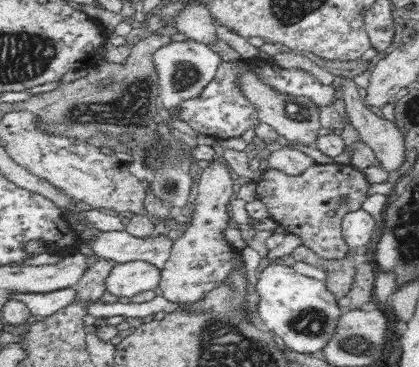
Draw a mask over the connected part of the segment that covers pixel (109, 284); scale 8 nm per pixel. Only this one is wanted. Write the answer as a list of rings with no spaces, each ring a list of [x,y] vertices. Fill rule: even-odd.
[[[130,261],[126,264],[114,264],[104,278],[104,292],[112,296],[127,296],[155,289],[160,280],[161,272],[156,267],[142,261]]]

